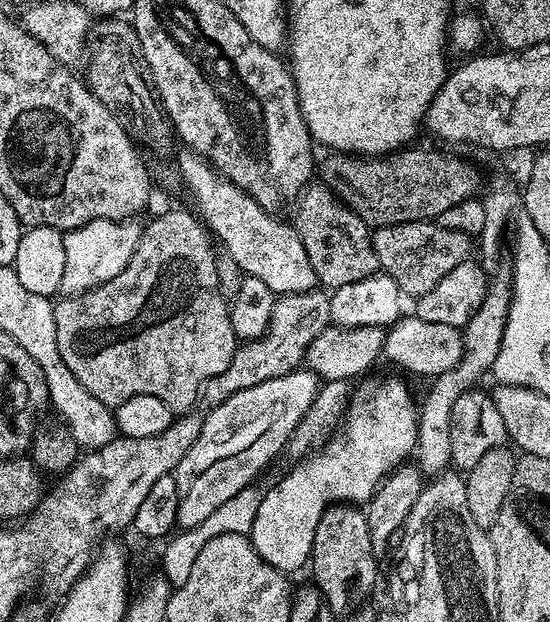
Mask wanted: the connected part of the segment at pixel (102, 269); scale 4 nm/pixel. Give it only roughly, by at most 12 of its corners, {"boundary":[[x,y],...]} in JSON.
{"boundary":[[92,220],[63,233],[59,291],[120,276],[143,227]]}

